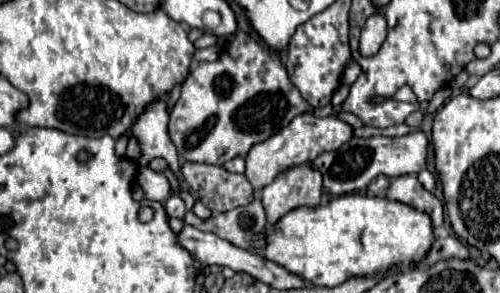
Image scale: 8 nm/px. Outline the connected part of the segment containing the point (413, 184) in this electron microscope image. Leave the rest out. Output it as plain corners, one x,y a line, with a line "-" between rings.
405,174
405,176
391,180
387,198
399,200
403,204
409,204
409,206
421,210
421,212
427,212
433,220
433,226
443,224
443,204
419,184
415,174

